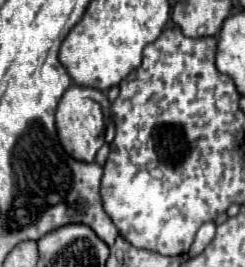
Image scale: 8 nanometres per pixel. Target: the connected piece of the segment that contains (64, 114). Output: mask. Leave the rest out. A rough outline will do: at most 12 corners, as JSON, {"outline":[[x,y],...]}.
{"outline":[[71,85],[57,107],[59,141],[95,161],[105,143],[107,97]]}

